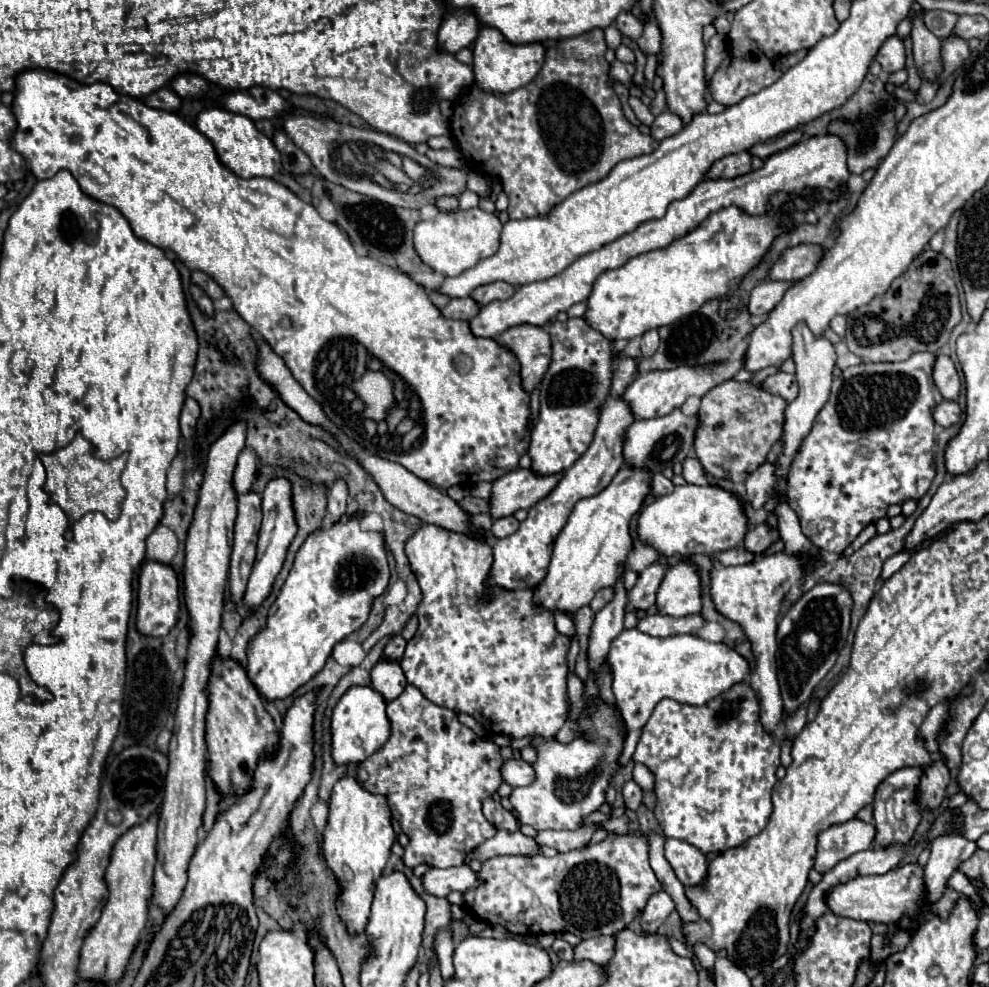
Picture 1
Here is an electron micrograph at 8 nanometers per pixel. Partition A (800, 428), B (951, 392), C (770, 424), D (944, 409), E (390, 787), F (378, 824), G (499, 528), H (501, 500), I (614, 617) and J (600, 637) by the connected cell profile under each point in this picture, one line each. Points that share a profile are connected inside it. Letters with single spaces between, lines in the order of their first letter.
A
B
C
D
E
F
G
H
I J

